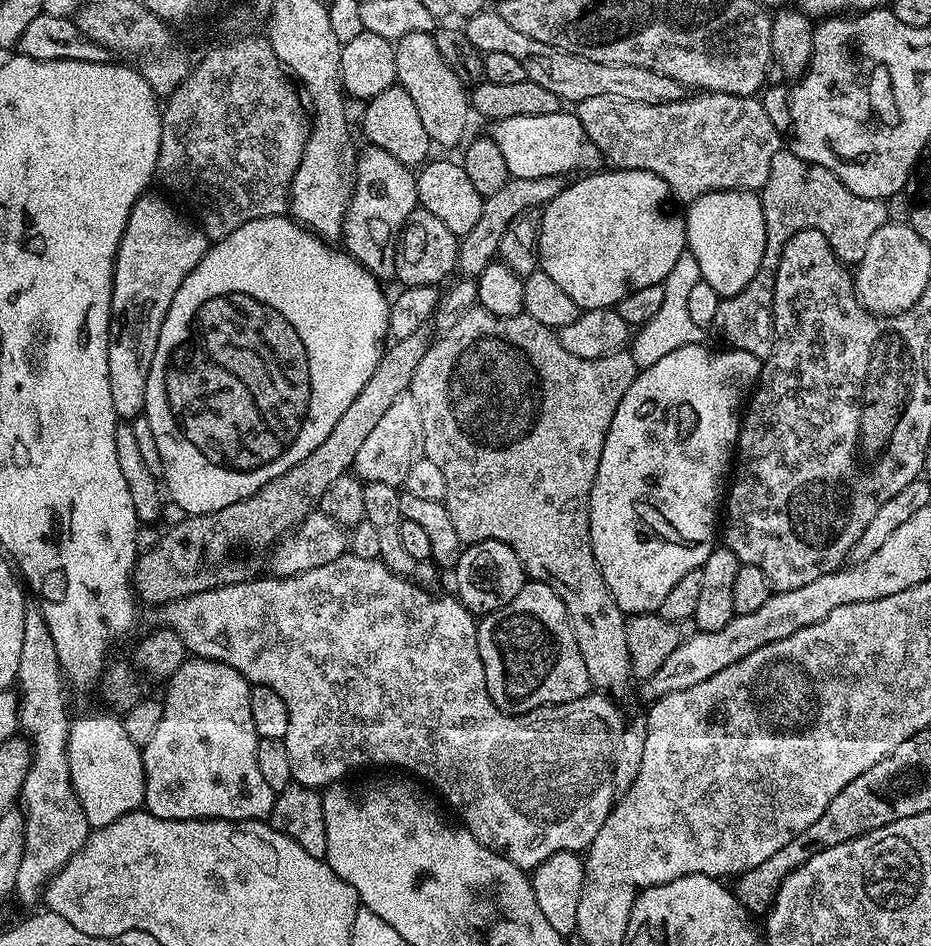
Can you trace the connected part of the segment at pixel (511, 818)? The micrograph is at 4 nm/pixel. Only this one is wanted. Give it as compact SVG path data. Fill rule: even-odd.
M345 554L334 558L334 562L326 562L326 566L314 566L314 570L306 570L297 576L264 579L243 580L234 586L222 586L206 590L202 594L190 594L169 604L161 604L158 608L159 623L174 629L189 653L195 654L201 660L217 660L226 666L232 666L234 670L238 670L238 674L248 679L249 684L271 686L274 694L278 694L278 698L286 702L290 726L283 741L290 757L290 770L295 783L324 790L343 781L347 772L354 771L359 764L364 764L367 760L372 764L393 764L396 767L393 769L403 770L421 781L429 780L444 795L443 803L456 808L457 814L460 815L459 823L468 828L470 834L474 834L474 838L482 842L482 846L506 857L510 862L514 862L514 866L531 870L546 862L550 854L580 854L591 846L594 834L602 830L606 818L612 813L614 803L612 755L616 753L626 723L626 716L616 709L615 699L604 694L589 694L574 702L551 704L549 708L536 708L532 712L501 712L486 690L482 658L478 654L477 617L469 612L466 606L462 606L455 595L435 596L427 587L409 580L407 576L392 572L381 560Z

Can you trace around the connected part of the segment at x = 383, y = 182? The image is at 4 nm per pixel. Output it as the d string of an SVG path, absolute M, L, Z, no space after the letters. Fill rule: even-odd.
M365 147L356 157L356 181L352 187L352 197L344 219L343 247L349 256L381 282L390 281L396 274L396 249L400 243L400 231L404 228L406 218L418 206L416 203L416 172L409 165L398 162L394 154L386 154L381 148Z

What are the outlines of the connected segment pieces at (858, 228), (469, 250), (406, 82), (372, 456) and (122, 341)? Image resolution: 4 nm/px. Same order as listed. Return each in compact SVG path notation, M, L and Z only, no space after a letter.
M787 150L774 154L770 174L758 195L766 218L764 253L747 284L740 291L721 299L712 328L725 340L723 343L727 347L767 358L772 355L773 346L770 339L770 293L776 277L776 264L789 238L807 228L822 230L832 243L836 257L845 266L855 266L860 263L862 254L866 254L866 242L870 242L874 230L889 223L889 218L887 203L854 194L835 172L817 164L808 164Z
M547 176L546 178L518 178L511 177L495 194L485 196L482 206L482 215L478 222L471 228L470 234L459 237L456 249L456 272L464 278L475 278L494 262L494 257L500 251L502 234L513 221L523 217L530 208L543 209L564 189L566 180L564 176Z
M432 32L406 34L395 41L396 49L396 84L410 94L414 106L418 110L418 118L422 118L422 126L426 130L429 141L433 145L441 144L444 148L452 148L460 139L465 139L464 131L468 128L468 112L470 116L470 96L466 86L450 70L450 66L438 54L436 37Z
M411 391L394 398L394 403L387 408L386 414L374 425L374 430L362 442L358 450L358 458L354 458L352 468L364 484L386 482L403 485L406 474L410 474L410 466L424 455L424 439L422 438L422 414L418 414L418 402L414 402Z
M145 194L136 200L116 251L112 275L112 321L108 331L110 398L121 421L131 422L144 411L146 378L154 362L158 334L178 286L202 262L210 241L162 198Z

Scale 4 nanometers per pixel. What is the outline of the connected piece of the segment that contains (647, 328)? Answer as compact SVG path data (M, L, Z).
M686 250L681 256L681 260L677 262L676 268L670 270L670 274L666 274L663 283L664 289L662 290L664 299L662 306L658 309L658 314L654 314L654 318L650 318L650 322L641 324L635 335L631 337L630 351L637 369L654 366L654 362L666 358L666 354L671 354L672 351L679 350L682 346L705 343L705 329L699 328L690 319L689 313L690 289L698 286L699 281L698 258L694 258L694 254Z

